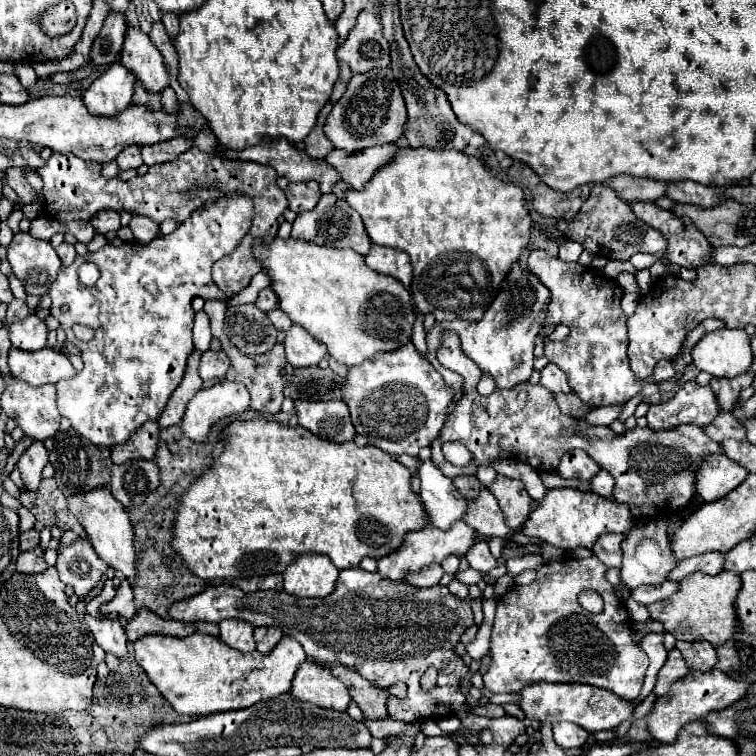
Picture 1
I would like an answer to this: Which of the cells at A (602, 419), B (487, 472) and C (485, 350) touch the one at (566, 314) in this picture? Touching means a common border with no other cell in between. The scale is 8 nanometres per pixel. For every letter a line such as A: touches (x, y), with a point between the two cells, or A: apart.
A: touches (608, 405)
B: apart
C: touches (546, 287)

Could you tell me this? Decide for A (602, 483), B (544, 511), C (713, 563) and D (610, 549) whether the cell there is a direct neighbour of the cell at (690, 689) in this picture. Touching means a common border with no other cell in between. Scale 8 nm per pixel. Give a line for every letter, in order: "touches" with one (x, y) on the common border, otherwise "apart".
A: apart
B: apart
C: apart
D: apart

